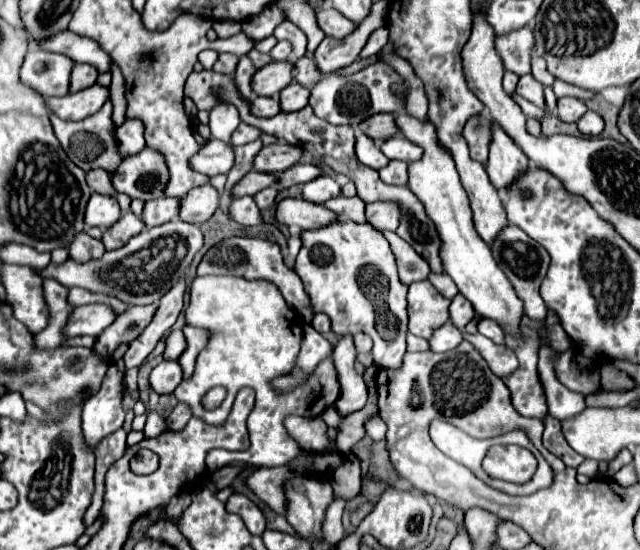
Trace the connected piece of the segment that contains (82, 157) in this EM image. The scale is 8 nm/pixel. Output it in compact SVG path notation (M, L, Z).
M106 102L92 118L86 118L80 122L66 122L50 112L50 122L54 126L56 138L60 140L64 152L78 168L82 168L84 172L90 172L92 168L104 168L110 174L116 172L116 168L122 162L122 156L116 144L116 124L112 124L112 104L110 102Z

